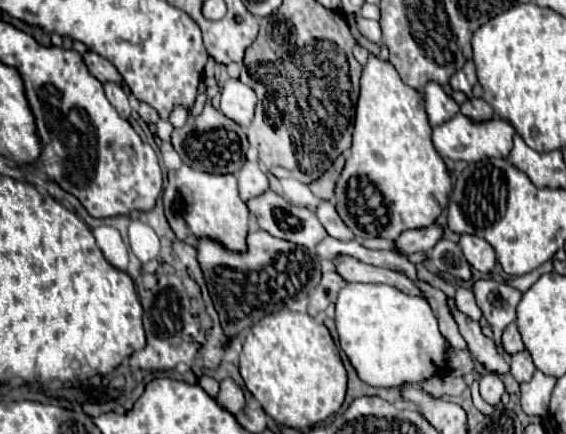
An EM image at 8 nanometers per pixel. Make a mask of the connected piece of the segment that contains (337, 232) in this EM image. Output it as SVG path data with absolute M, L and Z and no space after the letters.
M321 202L317 208L317 216L329 236L333 236L337 240L353 240L355 238L353 232L349 232L349 228L343 224L343 220L339 218L339 214L335 212L335 206L331 202Z

